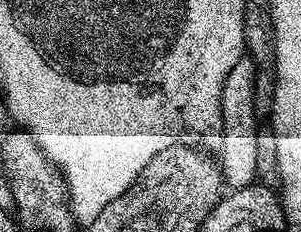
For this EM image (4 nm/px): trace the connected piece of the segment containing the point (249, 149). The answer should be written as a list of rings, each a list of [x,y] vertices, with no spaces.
[[[244,56],[233,64],[229,76],[225,76],[225,88],[221,92],[221,120],[223,129],[219,142],[217,161],[223,171],[224,183],[231,190],[240,190],[256,181],[255,173],[259,170],[259,123],[255,111],[255,62]]]

